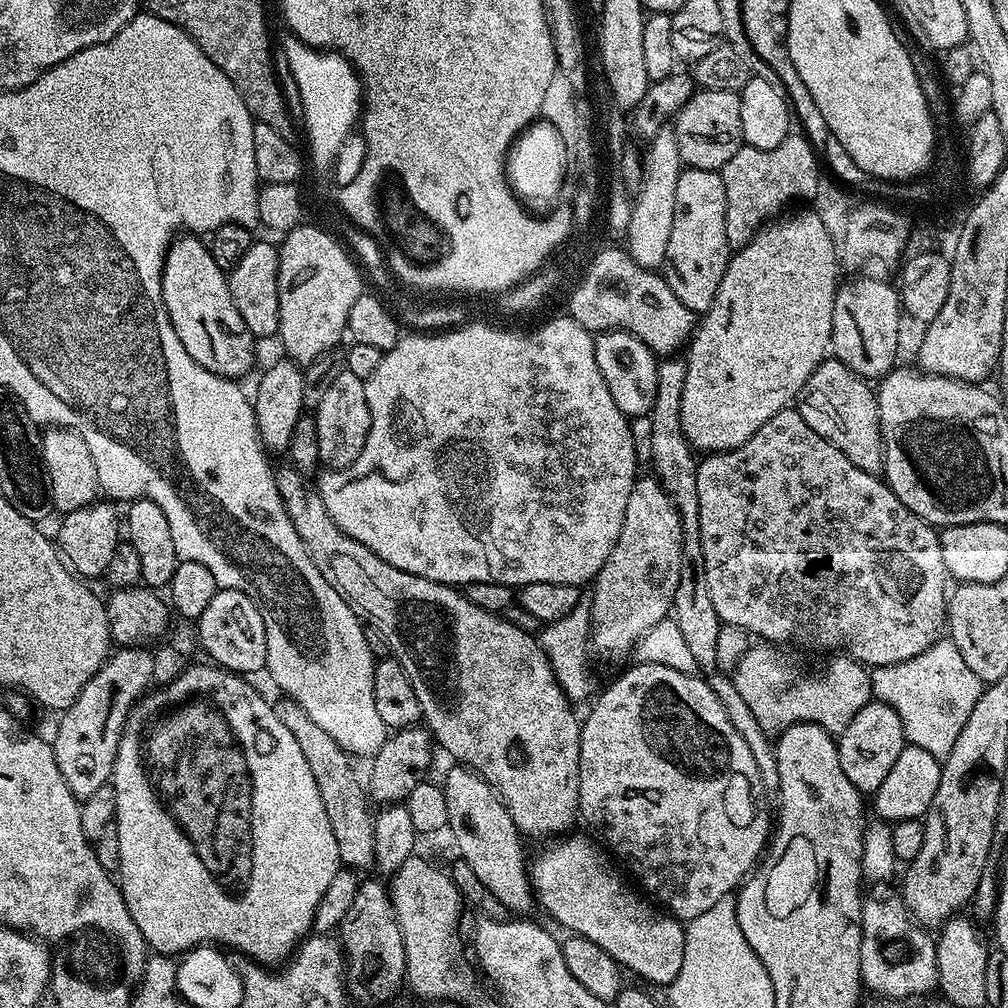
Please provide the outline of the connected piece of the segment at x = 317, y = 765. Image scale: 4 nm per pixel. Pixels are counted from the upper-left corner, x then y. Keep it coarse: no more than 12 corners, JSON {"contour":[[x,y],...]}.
{"contour":[[296,700],[274,707],[318,782],[341,857],[371,861],[374,816],[349,753]]}

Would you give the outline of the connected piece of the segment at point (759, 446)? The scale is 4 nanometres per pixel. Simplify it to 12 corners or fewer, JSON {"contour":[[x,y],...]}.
{"contour":[[783,408],[699,461],[721,625],[934,646],[940,532]]}

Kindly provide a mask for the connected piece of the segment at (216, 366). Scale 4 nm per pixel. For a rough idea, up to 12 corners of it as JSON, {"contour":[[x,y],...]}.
{"contour":[[199,235],[168,248],[162,298],[178,342],[241,378],[257,341]]}

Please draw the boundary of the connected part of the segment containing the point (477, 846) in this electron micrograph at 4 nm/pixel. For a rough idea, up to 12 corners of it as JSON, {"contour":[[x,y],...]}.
{"contour":[[478,773],[442,779],[447,831],[516,914],[534,896],[522,833]]}

